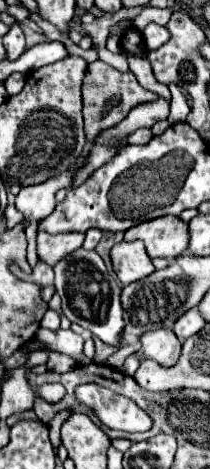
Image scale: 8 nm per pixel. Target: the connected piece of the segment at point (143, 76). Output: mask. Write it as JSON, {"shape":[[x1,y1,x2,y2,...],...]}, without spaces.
{"shape":[[127,56,127,58,129,58,129,68,131,68,131,72,137,76,139,84,141,84,143,88,159,94,161,98,165,98,165,100,169,102,169,100,171,100,171,92,169,92,169,88,167,88,165,84,161,84,161,82,155,80,155,76,153,76,153,72,151,72,149,60,147,60,145,56]]}

